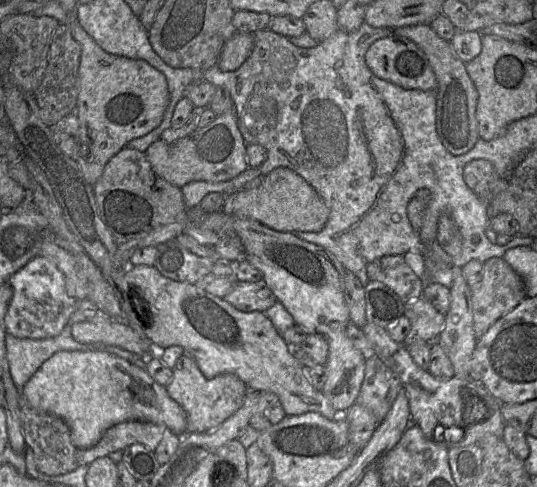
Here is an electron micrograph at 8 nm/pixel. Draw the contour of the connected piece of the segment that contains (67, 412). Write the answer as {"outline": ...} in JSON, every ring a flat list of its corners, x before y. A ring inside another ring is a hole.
{"outline":[[59,351,47,359,21,389,21,395,35,409,61,418,70,429,71,441,78,449,94,446,103,433,125,421,146,421,163,426,182,437,187,431,187,418,182,407,146,372,125,359,106,351]]}

